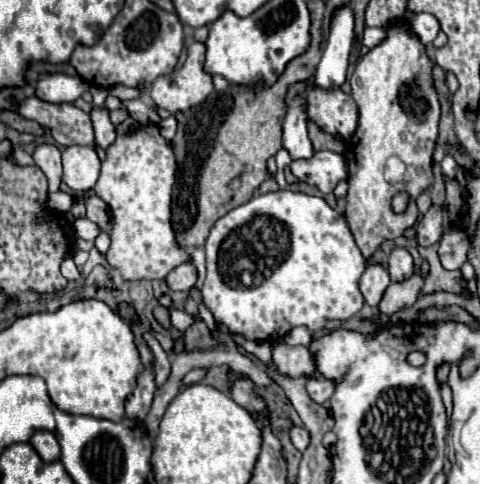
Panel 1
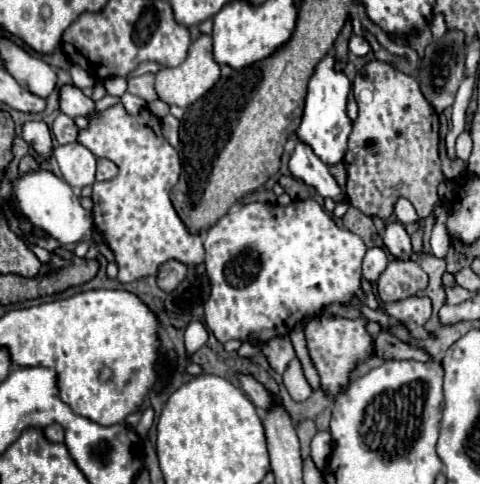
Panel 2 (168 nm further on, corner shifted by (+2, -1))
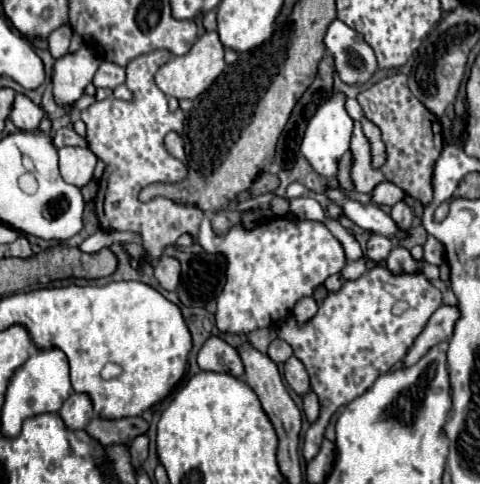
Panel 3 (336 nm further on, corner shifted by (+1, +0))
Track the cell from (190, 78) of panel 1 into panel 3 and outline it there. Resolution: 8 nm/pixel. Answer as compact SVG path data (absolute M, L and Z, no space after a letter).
M217 31L205 33L203 37L199 37L195 41L195 45L191 47L191 51L187 55L181 57L173 57L171 61L167 61L155 75L155 83L157 87L169 95L169 97L177 97L177 99L195 99L199 97L205 89L209 89L209 85L219 77L219 73L225 69L225 61L223 61L223 45L217 37Z

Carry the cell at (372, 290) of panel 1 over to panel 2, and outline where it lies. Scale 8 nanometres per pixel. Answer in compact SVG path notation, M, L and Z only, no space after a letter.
M368 248L366 256L364 256L364 264L362 264L364 278L368 278L370 282L376 282L386 266L388 266L386 250L384 248Z

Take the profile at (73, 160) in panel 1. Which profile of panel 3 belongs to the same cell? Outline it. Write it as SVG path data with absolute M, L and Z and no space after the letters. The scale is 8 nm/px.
M61 147L57 149L57 153L61 175L67 183L83 187L91 181L97 157L87 147Z

